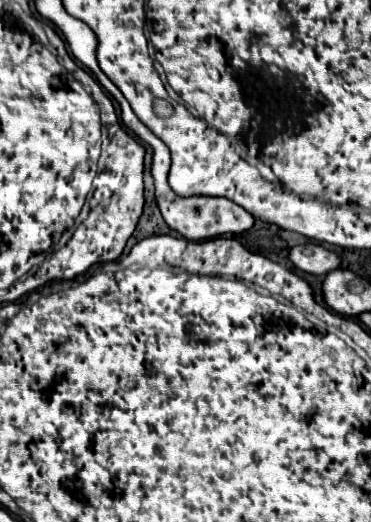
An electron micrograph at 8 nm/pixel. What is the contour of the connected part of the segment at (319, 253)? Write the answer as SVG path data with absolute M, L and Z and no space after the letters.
M306 243L298 245L290 251L290 261L294 263L296 269L312 275L328 275L330 271L340 267L340 257L334 251L324 249L322 245L316 243Z

